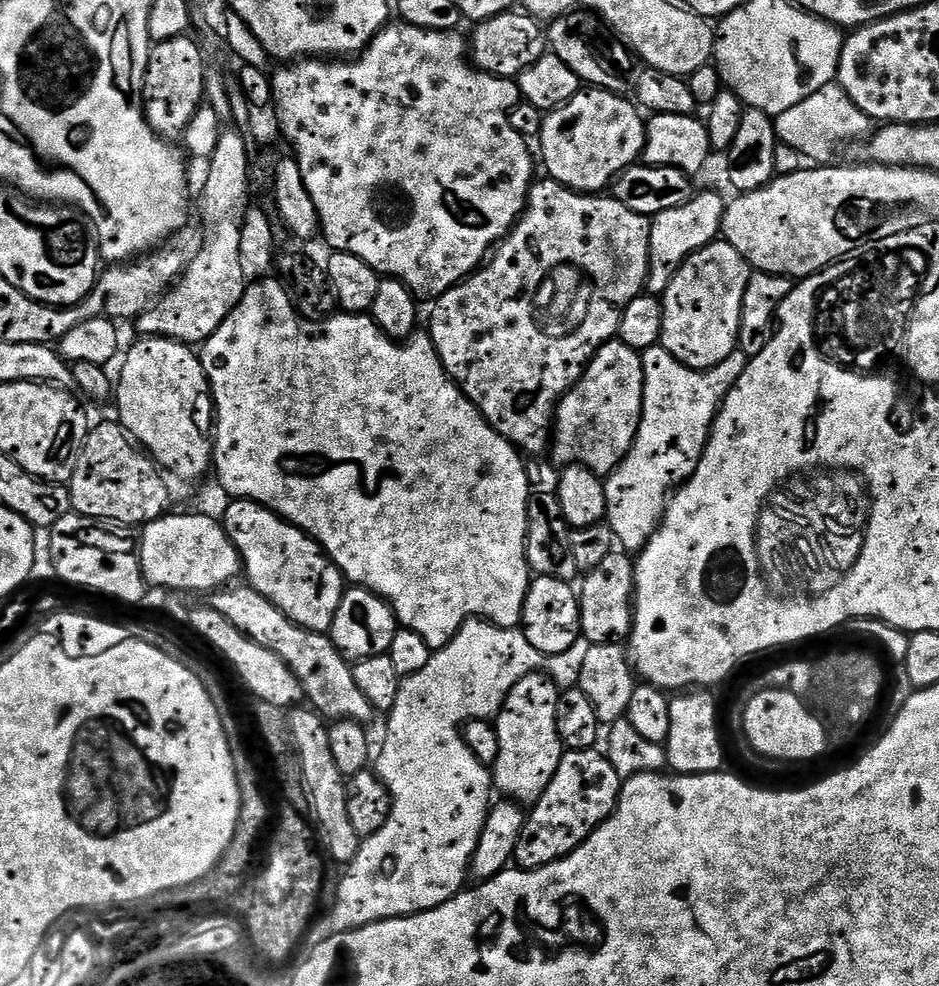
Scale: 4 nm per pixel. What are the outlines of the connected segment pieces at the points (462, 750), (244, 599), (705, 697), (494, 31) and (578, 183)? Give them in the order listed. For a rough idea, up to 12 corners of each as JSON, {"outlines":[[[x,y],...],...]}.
{"outlines":[[[467,620],[401,679],[376,775],[390,818],[310,940],[465,887],[494,800],[462,726],[546,657]],[[247,582],[210,607],[278,654],[332,722],[374,716],[331,635],[298,626]],[[708,690],[669,699],[667,767],[682,776],[726,762]],[[520,10],[479,21],[470,59],[519,78],[546,55],[541,21]],[[605,88],[547,113],[549,177],[600,194],[644,154],[641,109]]]}

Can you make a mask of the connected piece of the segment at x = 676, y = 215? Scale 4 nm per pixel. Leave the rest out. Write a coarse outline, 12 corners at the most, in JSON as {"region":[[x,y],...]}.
{"region":[[697,191],[651,217],[647,295],[721,235],[725,197]]}

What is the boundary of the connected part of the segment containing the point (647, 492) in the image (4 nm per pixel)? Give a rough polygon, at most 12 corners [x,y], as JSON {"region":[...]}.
{"region":[[739,350],[686,367],[642,354],[644,409],[604,480],[606,523],[639,554],[694,474]]}

